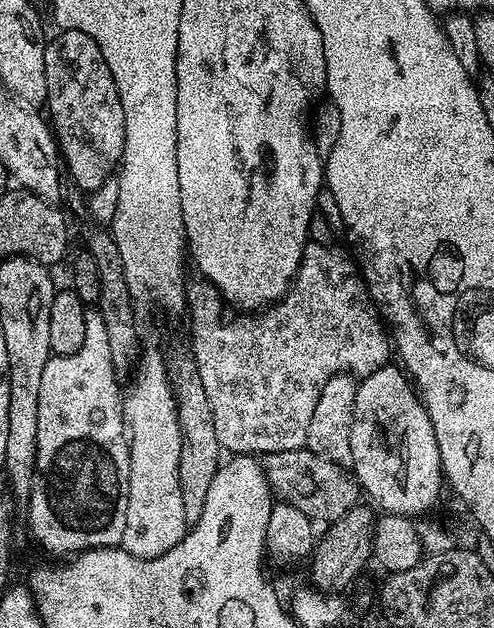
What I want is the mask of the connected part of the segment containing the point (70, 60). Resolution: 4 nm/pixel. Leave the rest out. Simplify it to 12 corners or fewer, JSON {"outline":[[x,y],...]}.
{"outline":[[86,32],[44,47],[46,114],[84,192],[117,173],[126,116]]}

